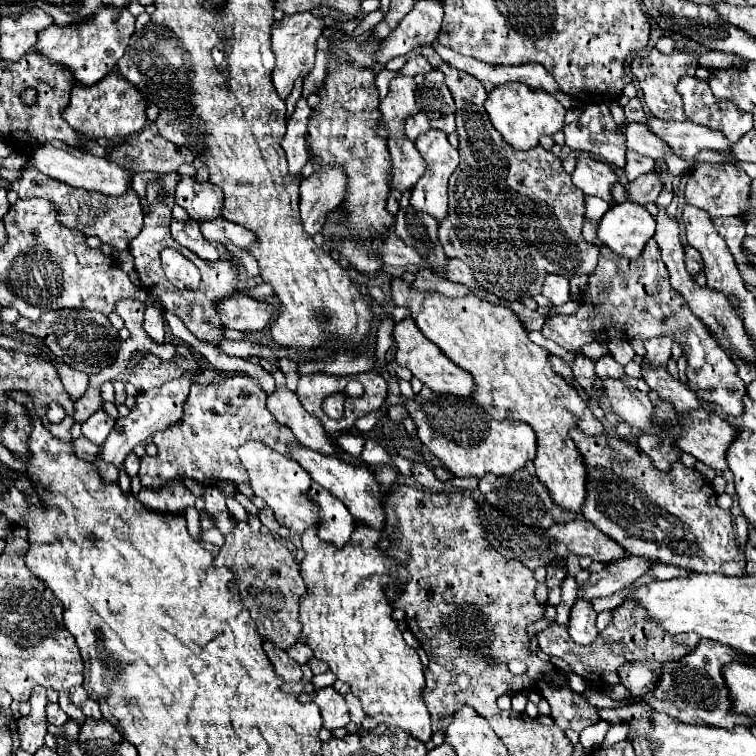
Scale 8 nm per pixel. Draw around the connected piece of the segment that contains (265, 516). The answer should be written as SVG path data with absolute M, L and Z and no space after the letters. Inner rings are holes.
M269 507L259 509L259 519L261 519L261 523L263 523L273 535L277 535L277 537L281 537L281 539L289 537L289 529L283 527L283 525L275 519L275 515L273 515L273 511L271 511Z

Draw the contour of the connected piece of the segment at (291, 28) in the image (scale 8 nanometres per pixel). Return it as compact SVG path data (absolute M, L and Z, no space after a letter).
M293 13L285 15L281 21L273 23L273 33L271 33L271 43L273 43L273 53L277 57L275 69L273 69L273 85L279 93L281 99L285 99L297 77L305 77L315 63L315 41L321 35L321 29L325 27L321 17L315 17L313 13Z

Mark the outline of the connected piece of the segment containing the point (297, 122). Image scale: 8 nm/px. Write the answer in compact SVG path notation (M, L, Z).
M301 97L295 105L295 111L287 117L287 133L283 137L283 151L289 161L289 173L297 175L303 165L309 161L309 143L307 143L307 125L313 109Z

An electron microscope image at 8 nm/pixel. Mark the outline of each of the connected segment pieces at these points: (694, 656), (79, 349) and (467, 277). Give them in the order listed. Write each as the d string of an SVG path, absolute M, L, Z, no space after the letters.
M701 639L701 643L697 645L697 651L685 655L683 659L675 663L665 663L661 681L657 683L657 691L637 701L647 701L651 707L655 707L655 711L663 711L669 717L677 717L683 723L709 725L709 727L715 727L715 725L735 727L741 719L747 719L747 717L733 715L731 719L729 691L725 689L725 683L721 679L721 667L733 659L743 659L743 653L735 653L733 649L723 647L709 639Z
M61 309L61 311L49 311L39 321L19 319L15 327L27 335L33 335L43 341L43 345L51 351L53 357L61 359L69 367L83 371L87 375L93 375L93 367L105 367L105 363L113 363L119 351L119 331L109 323L109 319L103 313L93 313L85 309Z
M449 259L449 263L447 263L447 267L445 267L445 271L443 271L441 277L449 279L453 283L463 283L469 289L477 289L479 287L477 281L473 279L469 267L465 263L461 263L461 259Z

